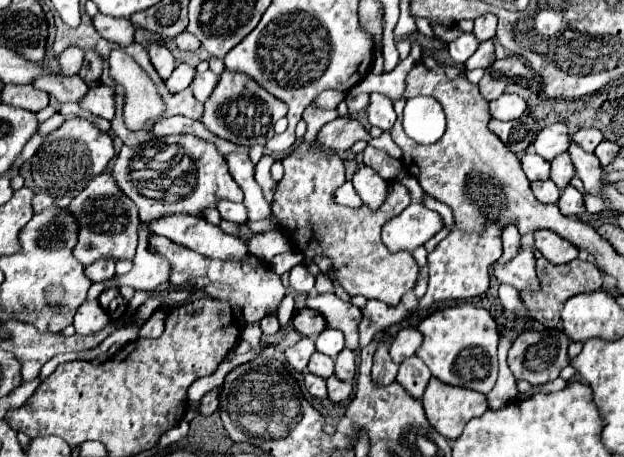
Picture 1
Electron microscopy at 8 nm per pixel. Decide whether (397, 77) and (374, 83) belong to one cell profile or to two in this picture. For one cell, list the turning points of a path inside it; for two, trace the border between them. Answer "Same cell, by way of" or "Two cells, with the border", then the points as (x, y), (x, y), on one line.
Same cell, by way of (379, 88)

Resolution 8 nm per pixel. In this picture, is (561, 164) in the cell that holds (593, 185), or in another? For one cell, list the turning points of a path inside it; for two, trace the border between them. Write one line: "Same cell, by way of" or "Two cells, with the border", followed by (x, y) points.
Two cells, with the border (567, 151), (569, 153), (569, 156), (571, 157), (572, 165), (575, 167), (576, 176)

